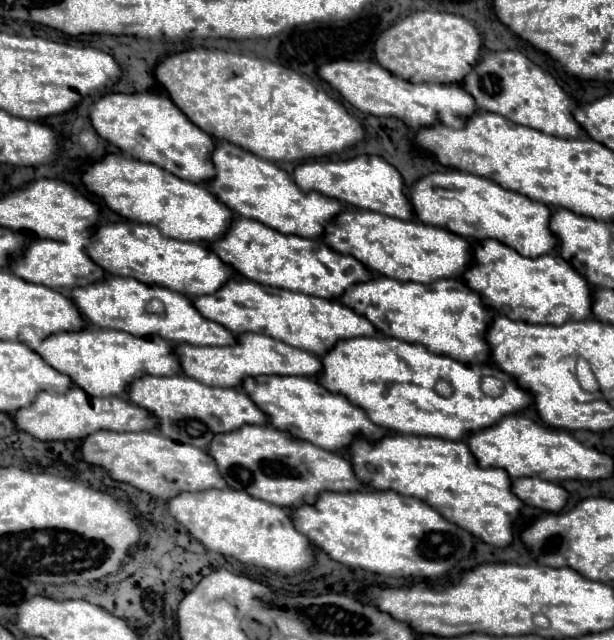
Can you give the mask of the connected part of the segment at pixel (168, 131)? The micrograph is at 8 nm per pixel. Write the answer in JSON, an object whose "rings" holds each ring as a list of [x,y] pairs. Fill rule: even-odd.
{"rings":[[[108,93],[92,105],[90,121],[96,133],[116,145],[132,159],[156,163],[172,175],[192,181],[208,183],[214,177],[210,151],[214,141],[208,133],[198,129],[166,95],[158,93]]]}

